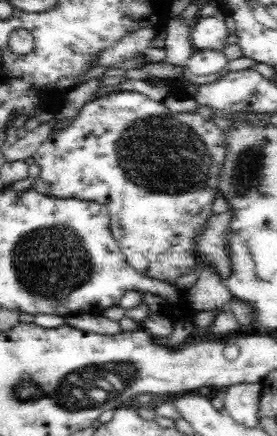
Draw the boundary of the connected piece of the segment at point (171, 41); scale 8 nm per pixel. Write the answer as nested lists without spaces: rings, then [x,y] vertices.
[[[176,17],[170,18],[168,36],[166,36],[163,46],[166,50],[166,57],[163,61],[168,65],[187,67],[188,58],[196,51],[190,39],[194,25],[196,25],[195,18],[188,24],[185,21],[178,21]]]

